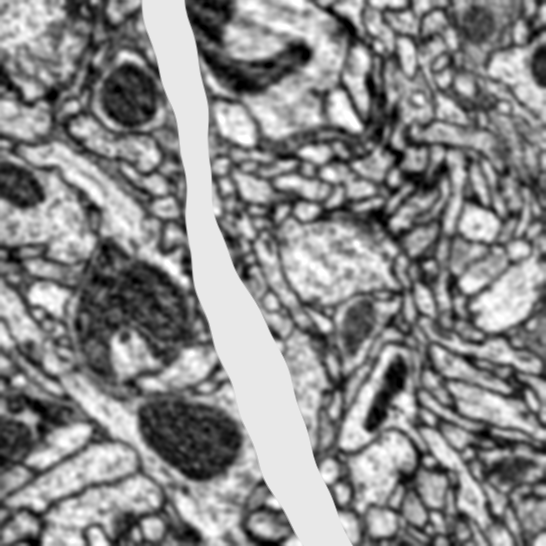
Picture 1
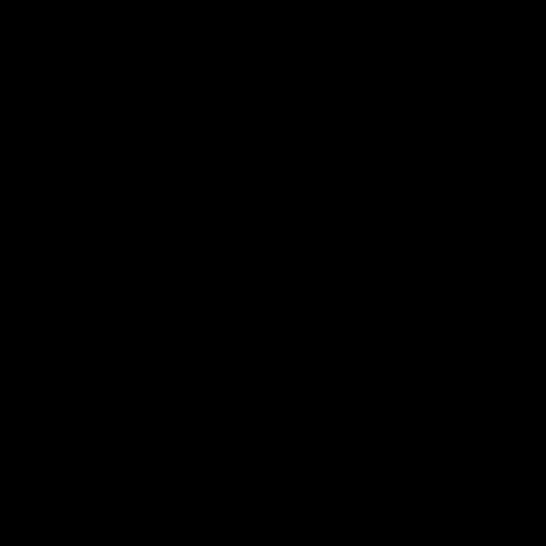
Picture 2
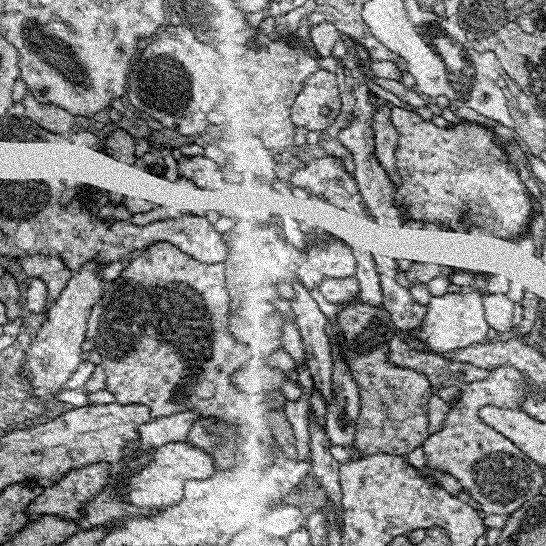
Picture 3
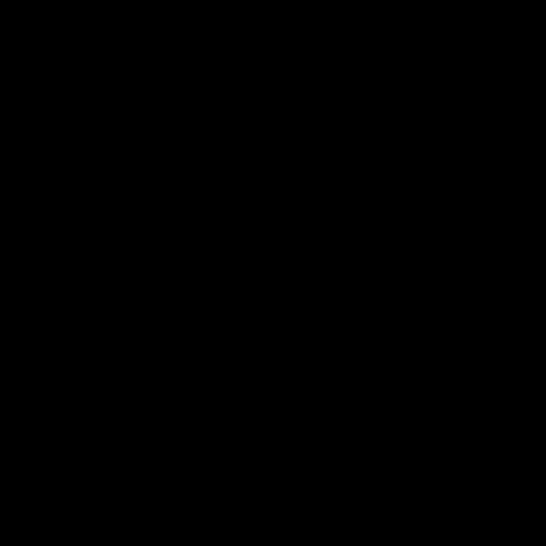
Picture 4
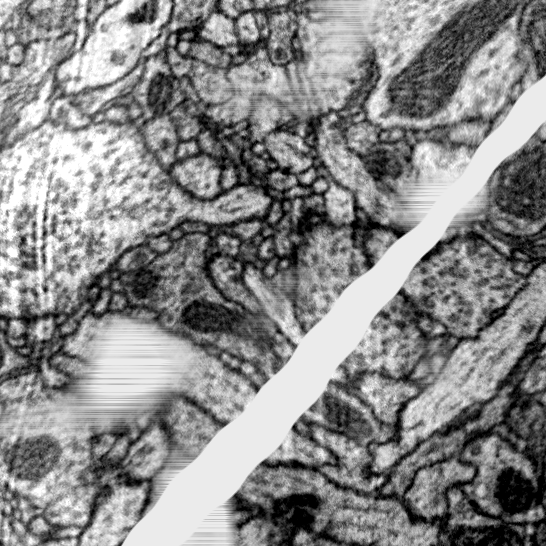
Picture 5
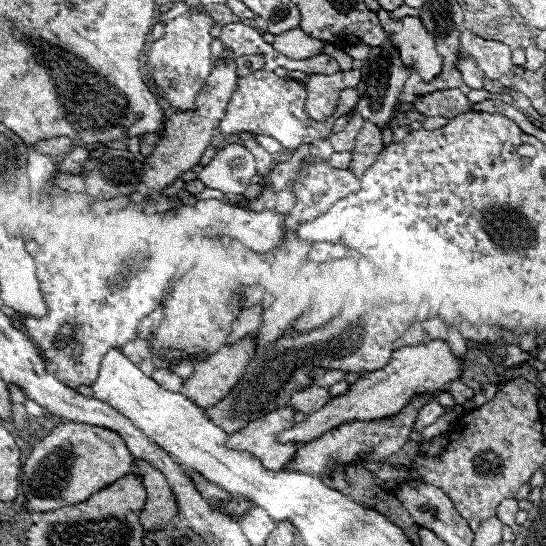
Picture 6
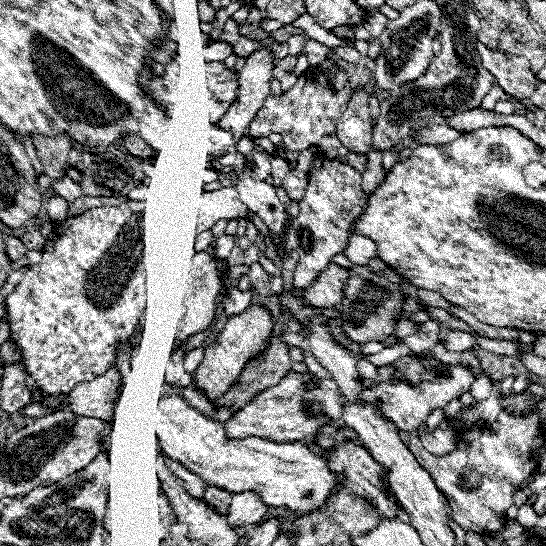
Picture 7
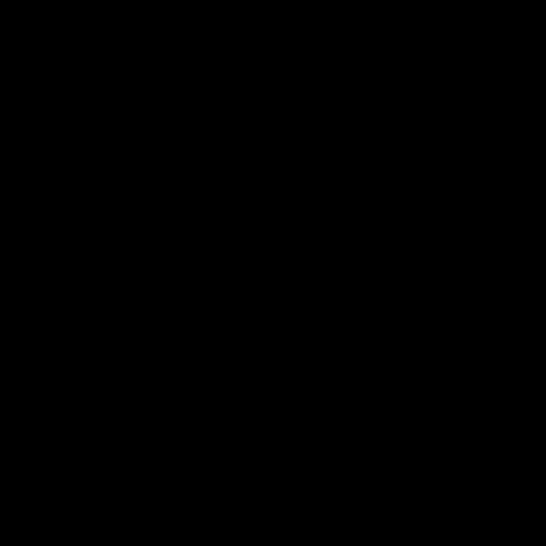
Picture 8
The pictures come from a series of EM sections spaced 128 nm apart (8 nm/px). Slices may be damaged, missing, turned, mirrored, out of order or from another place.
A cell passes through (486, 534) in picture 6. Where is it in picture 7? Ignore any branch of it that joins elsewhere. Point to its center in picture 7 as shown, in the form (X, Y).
(496, 541)

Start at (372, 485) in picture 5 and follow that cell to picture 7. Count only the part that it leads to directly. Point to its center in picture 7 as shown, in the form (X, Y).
(277, 412)

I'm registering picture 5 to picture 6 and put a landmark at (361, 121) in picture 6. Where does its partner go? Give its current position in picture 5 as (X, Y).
(169, 103)

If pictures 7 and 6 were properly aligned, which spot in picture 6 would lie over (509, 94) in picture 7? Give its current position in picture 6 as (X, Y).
(492, 77)

